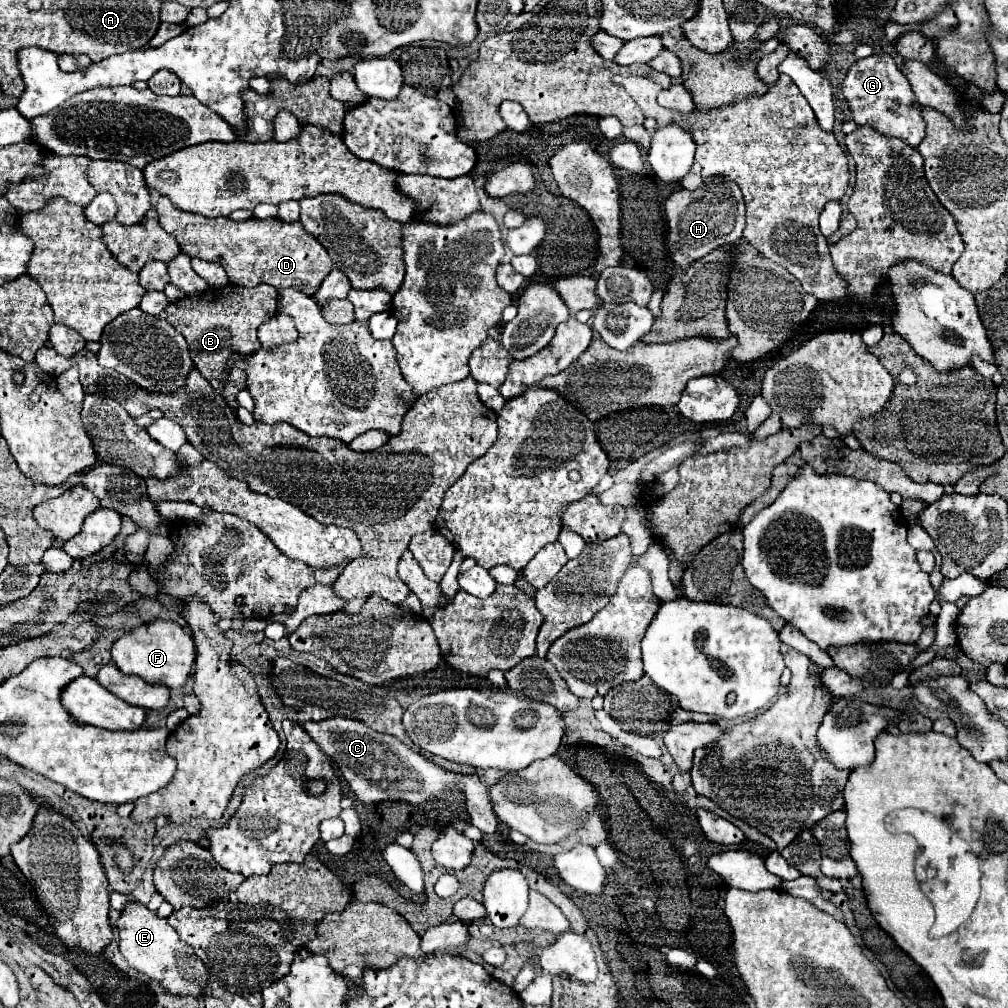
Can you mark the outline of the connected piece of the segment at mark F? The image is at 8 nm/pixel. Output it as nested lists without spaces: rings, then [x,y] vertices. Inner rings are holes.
[[[152,620],[140,628],[130,630],[112,644],[112,660],[120,672],[142,676],[146,682],[162,682],[168,688],[180,688],[186,682],[188,674],[192,672],[194,658],[196,648],[192,636],[172,620]]]

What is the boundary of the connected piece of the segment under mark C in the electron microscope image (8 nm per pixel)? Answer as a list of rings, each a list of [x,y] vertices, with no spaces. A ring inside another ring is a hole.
[[[330,718],[322,722],[306,722],[306,732],[322,746],[322,750],[332,758],[342,778],[348,782],[350,790],[362,804],[376,804],[384,800],[402,800],[408,804],[424,804],[442,788],[460,788],[466,794],[466,808],[470,814],[470,822],[486,834],[496,832],[498,816],[494,814],[492,800],[488,794],[488,786],[484,786],[482,776],[458,776],[456,772],[446,772],[436,764],[430,764],[424,756],[418,756],[404,744],[398,744],[394,736],[384,736],[366,728],[358,720],[350,718]]]

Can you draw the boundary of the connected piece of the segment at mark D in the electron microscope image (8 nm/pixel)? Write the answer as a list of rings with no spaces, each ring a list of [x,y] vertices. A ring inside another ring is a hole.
[[[160,196],[156,204],[160,226],[172,234],[182,252],[208,262],[220,262],[230,276],[230,282],[246,288],[270,284],[276,290],[298,288],[314,296],[324,276],[334,268],[326,248],[308,232],[300,222],[282,222],[278,218],[250,218],[234,222],[230,218],[204,218],[174,208],[168,196]]]

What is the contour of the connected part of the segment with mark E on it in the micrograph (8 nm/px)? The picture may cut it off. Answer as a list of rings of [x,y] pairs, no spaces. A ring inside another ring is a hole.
[[[128,902],[120,912],[120,918],[116,920],[116,928],[120,952],[132,968],[158,980],[172,994],[190,994],[200,998],[202,986],[208,980],[208,970],[204,962],[194,954],[194,950],[180,940],[178,932],[164,918],[156,916],[156,912],[148,910],[140,902]]]

